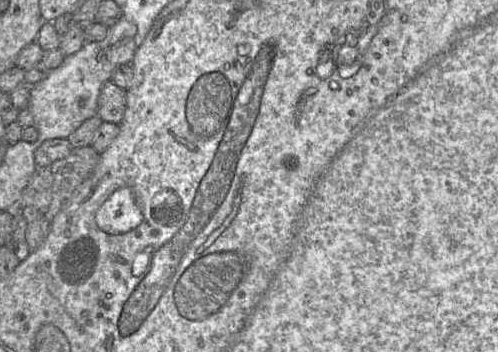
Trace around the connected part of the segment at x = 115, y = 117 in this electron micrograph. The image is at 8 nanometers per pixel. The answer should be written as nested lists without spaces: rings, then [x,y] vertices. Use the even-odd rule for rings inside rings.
[[[111,80],[106,81],[97,101],[97,116],[103,121],[119,125],[127,107],[126,90],[119,88]]]

